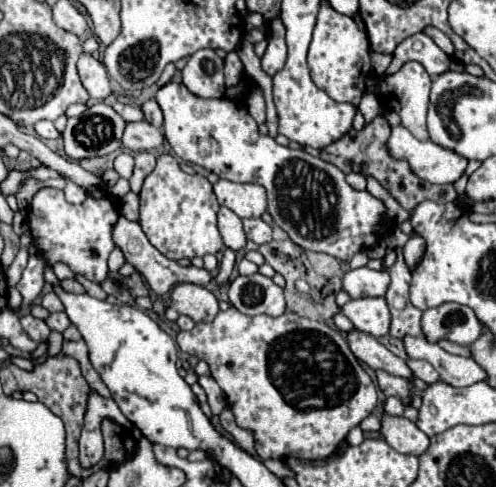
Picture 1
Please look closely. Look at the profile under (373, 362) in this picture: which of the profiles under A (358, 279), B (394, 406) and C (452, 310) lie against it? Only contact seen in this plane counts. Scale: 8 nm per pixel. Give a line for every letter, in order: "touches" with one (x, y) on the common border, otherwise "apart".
A: apart
B: apart
C: apart

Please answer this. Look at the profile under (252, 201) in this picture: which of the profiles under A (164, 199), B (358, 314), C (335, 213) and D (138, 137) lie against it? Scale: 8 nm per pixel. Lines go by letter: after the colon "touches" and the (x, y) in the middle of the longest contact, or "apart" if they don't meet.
A: touches (215, 195)
B: apart
C: touches (250, 182)
D: apart

